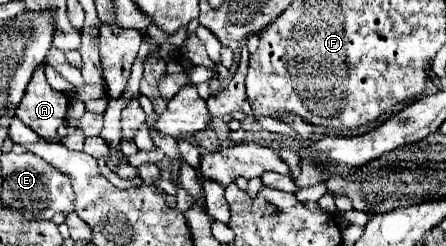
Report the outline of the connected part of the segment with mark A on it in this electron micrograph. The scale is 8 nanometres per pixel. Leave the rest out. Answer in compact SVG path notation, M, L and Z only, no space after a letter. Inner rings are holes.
M43 66L33 72L33 80L25 90L25 100L17 106L17 118L37 132L41 138L53 142L57 140L57 128L65 122L69 110L69 96L53 90L47 84Z

